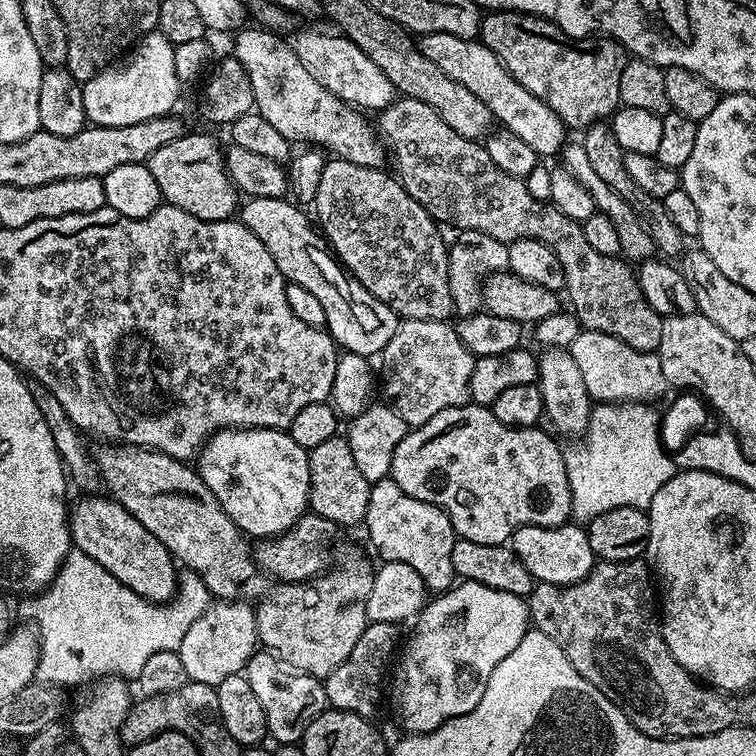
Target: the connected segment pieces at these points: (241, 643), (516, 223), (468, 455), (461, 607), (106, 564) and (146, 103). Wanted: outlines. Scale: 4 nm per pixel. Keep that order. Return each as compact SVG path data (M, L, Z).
M216 602L207 608L198 622L194 622L194 626L190 626L190 630L186 630L179 653L189 681L215 686L222 682L222 678L241 675L257 648L253 605L248 602Z
M408 97L393 99L392 104L377 115L376 129L389 155L394 155L396 172L402 185L380 168L358 166L339 158L329 159L322 170L322 179L318 181L314 220L336 259L344 265L352 279L358 281L371 296L378 298L378 302L386 302L386 306L390 306L397 317L405 320L447 321L454 312L450 278L447 277L449 245L446 242L444 244L443 238L436 232L423 232L420 228L404 232L405 189L412 199L432 212L436 219L452 222L456 228L480 231L505 242L537 240L550 246L558 262L562 262L564 288L572 303L571 311L585 329L613 335L634 350L656 352L659 349L664 317L656 313L643 296L637 273L620 256L598 254L598 250L592 249L590 242L586 242L583 227L577 221L566 218L566 214L559 212L551 202L534 199L526 190L521 177L498 170L485 145L462 138L430 106Z
M467 402L462 405L455 405L435 414L424 425L413 427L405 434L402 442L398 442L398 450L394 450L394 462L392 463L390 479L398 486L402 486L402 490L406 490L406 494L410 494L410 498L418 498L422 502L430 502L441 508L450 518L457 537L461 540L503 544L511 541L512 535L524 524L546 526L547 528L566 524L569 523L572 516L572 495L570 494L570 482L566 474L566 462L564 461L565 449L560 448L559 442L561 443L561 441L551 431L548 431L549 433L543 432L542 429L543 427L540 426L534 428L511 428L506 426L502 422L498 422L498 418L494 418L491 407L482 404Z
M460 580L453 583L448 591L433 595L415 617L412 626L412 637L403 641L395 665L396 681L392 684L392 692L396 695L396 708L404 719L403 731L419 734L433 732L448 720L470 714L470 710L482 702L482 694L486 694L486 682L490 682L494 666L498 666L498 662L502 662L502 658L506 658L506 654L510 654L510 650L514 650L514 646L518 646L530 630L528 602L525 597L506 594L506 590L482 586L482 582Z
M88 494L80 501L73 503L70 508L68 528L72 532L72 543L75 548L82 550L102 570L110 570L122 586L134 590L142 598L152 600L156 604L162 604L176 595L178 583L178 564L171 554L116 500L104 494Z
M148 32L127 53L126 58L113 62L104 68L94 78L83 81L84 93L82 102L86 106L88 124L101 128L102 126L134 126L134 122L146 122L150 118L169 115L180 96L182 82L175 69L174 56L176 45L172 44L159 32Z

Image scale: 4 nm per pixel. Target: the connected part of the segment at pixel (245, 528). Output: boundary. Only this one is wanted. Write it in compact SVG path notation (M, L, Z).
M223 428L198 453L202 482L245 537L280 536L309 511L308 452L278 428Z

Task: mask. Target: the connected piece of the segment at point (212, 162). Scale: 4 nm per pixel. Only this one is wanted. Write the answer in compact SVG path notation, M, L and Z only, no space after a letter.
M191 132L174 142L166 142L162 150L154 150L154 154L146 162L150 174L154 174L154 179L158 181L161 197L178 210L186 210L186 214L194 214L194 218L203 220L231 220L238 212L238 193L232 179L224 171L224 152L210 137L203 136L200 132Z

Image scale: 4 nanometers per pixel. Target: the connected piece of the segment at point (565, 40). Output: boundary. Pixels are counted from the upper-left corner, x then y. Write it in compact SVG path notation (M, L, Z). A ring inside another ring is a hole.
M489 11L480 21L478 37L506 66L506 70L534 98L546 102L554 114L569 129L587 130L594 124L607 121L617 108L621 107L618 82L622 82L622 70L628 64L630 56L616 40L607 38L577 38L568 36L557 24L543 20L541 16L531 16L529 12Z

